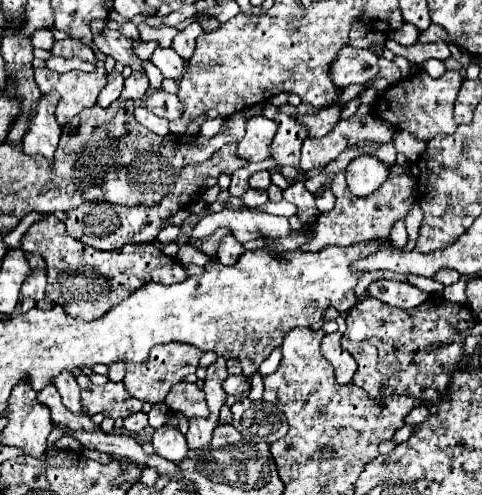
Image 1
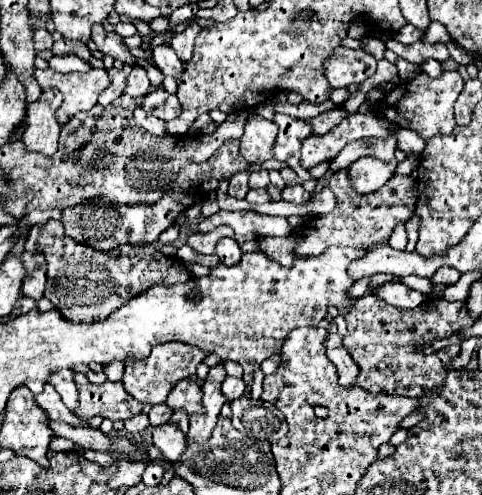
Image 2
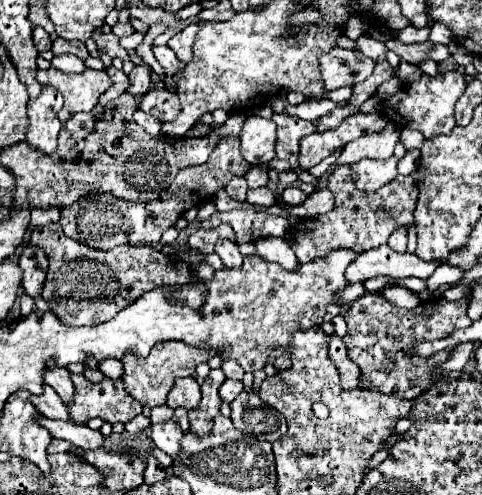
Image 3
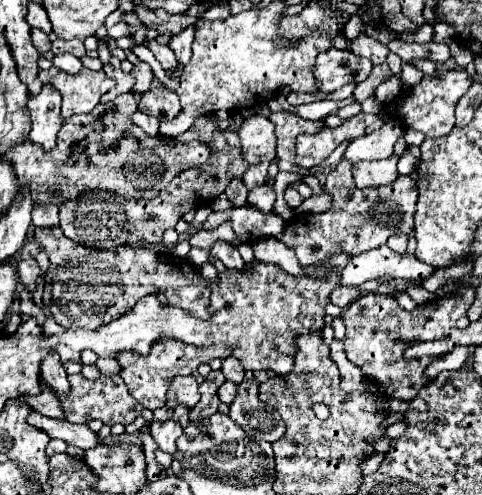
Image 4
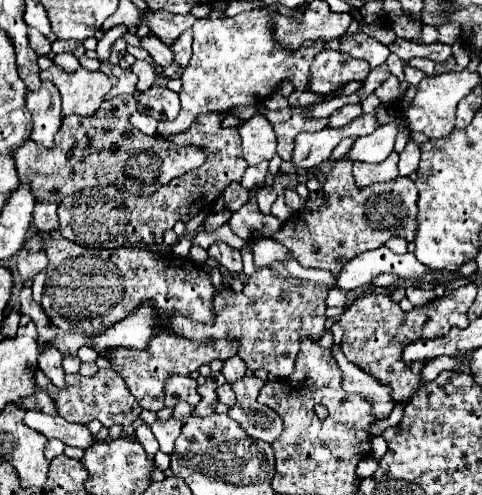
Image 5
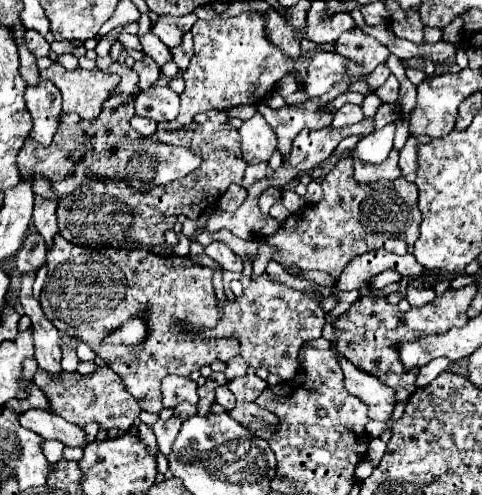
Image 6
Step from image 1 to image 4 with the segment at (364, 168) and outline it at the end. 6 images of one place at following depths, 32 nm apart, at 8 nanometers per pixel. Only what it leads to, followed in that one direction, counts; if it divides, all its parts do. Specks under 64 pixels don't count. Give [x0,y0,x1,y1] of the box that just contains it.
[352,154,398,188]

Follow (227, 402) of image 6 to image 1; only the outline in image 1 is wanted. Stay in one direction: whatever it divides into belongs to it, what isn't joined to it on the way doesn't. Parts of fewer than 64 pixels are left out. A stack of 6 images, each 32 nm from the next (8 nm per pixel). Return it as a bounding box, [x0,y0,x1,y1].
[222,376,250,396]

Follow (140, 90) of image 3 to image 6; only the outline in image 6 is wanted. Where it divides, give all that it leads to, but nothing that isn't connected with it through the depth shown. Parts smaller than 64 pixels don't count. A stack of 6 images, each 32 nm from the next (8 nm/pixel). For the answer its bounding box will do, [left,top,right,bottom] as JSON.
[134,56,160,90]

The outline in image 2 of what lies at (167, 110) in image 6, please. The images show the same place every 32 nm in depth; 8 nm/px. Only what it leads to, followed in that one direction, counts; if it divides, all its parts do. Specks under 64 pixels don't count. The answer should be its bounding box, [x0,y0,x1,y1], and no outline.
[142,88,180,120]

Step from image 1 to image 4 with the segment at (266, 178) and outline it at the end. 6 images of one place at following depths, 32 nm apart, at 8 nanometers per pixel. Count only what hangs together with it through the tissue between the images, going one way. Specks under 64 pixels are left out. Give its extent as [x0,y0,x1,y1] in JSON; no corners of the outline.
[242,162,268,190]

